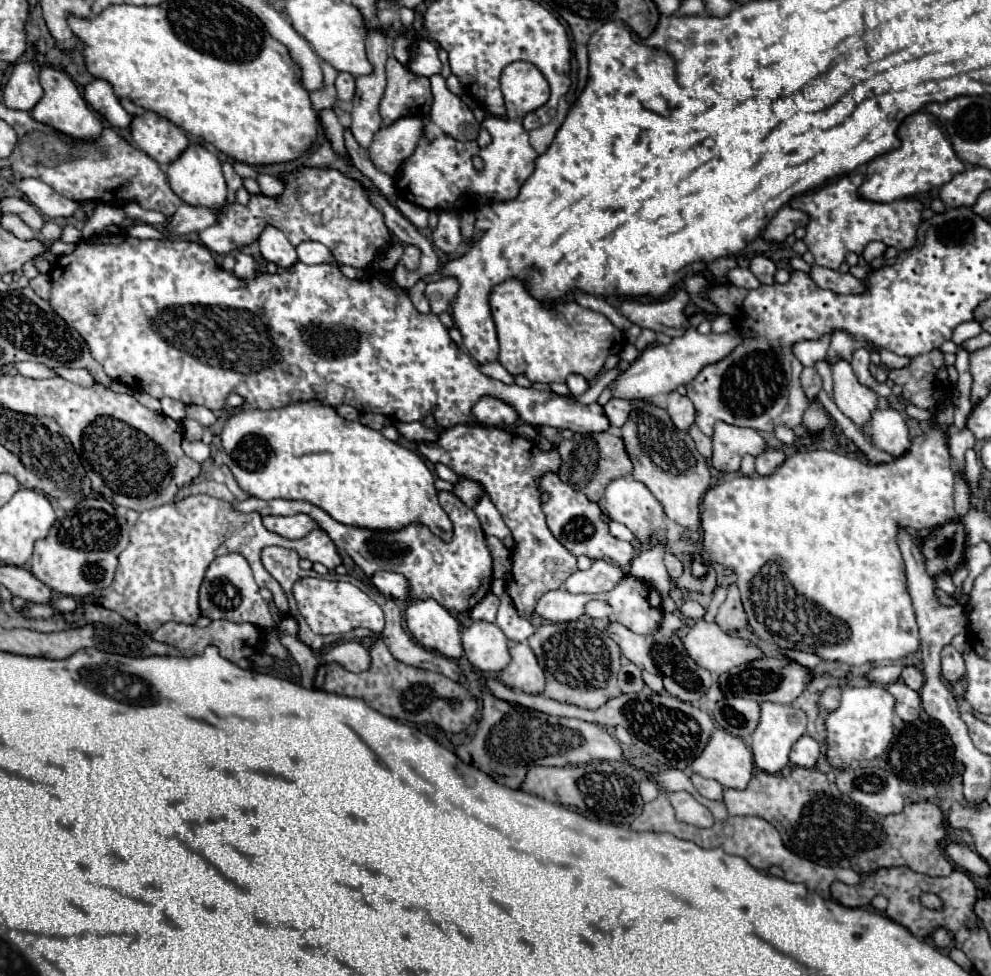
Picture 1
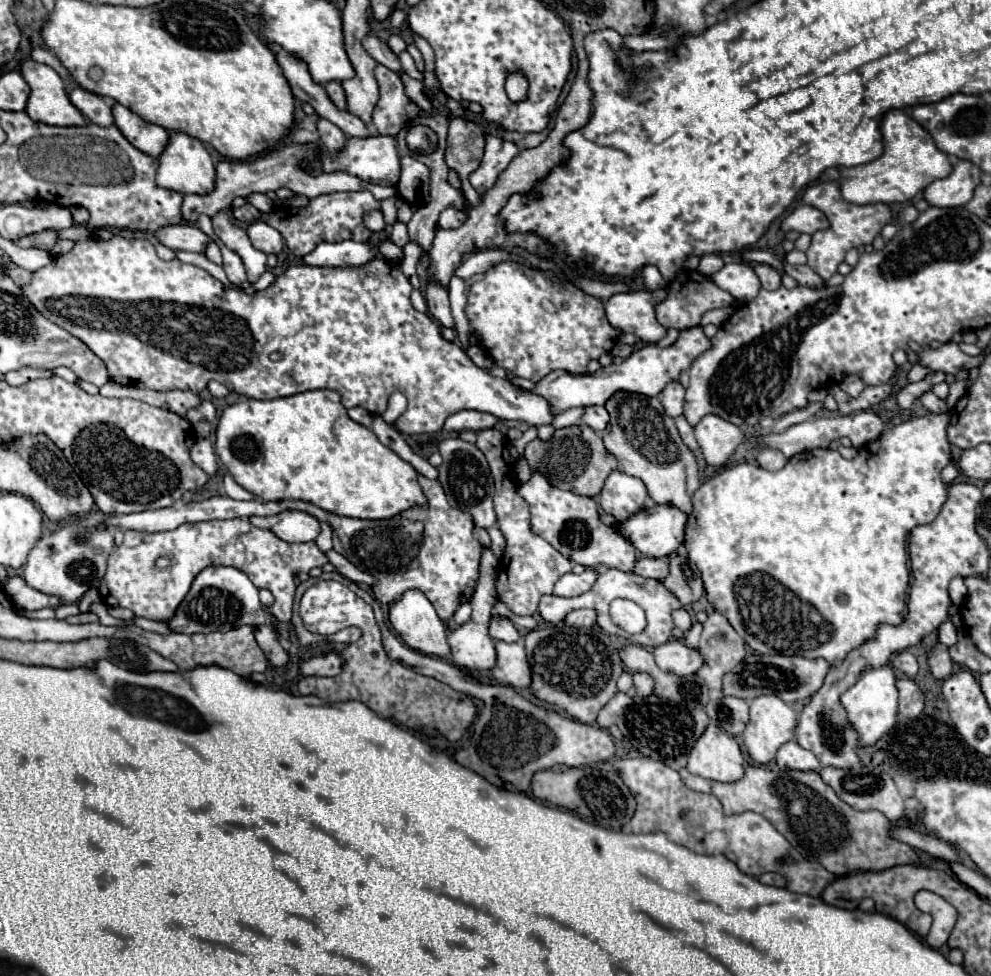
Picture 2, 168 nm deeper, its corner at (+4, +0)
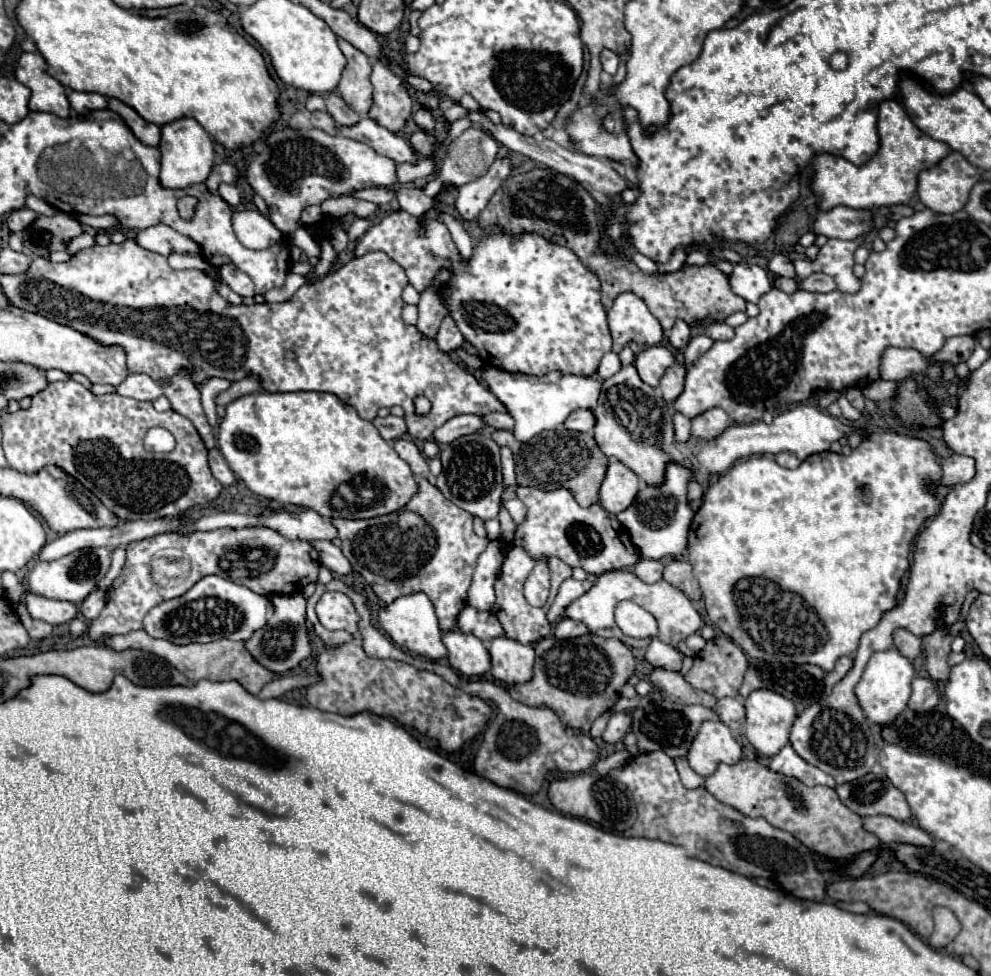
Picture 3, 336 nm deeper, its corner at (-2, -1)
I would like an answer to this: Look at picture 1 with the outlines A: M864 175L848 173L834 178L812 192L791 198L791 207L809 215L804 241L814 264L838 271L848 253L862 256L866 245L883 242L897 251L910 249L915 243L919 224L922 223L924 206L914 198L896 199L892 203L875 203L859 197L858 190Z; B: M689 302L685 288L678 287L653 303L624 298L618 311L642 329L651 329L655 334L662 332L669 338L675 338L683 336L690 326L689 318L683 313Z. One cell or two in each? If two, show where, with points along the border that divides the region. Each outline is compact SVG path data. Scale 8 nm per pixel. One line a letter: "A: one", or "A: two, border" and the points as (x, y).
A: one
B: one

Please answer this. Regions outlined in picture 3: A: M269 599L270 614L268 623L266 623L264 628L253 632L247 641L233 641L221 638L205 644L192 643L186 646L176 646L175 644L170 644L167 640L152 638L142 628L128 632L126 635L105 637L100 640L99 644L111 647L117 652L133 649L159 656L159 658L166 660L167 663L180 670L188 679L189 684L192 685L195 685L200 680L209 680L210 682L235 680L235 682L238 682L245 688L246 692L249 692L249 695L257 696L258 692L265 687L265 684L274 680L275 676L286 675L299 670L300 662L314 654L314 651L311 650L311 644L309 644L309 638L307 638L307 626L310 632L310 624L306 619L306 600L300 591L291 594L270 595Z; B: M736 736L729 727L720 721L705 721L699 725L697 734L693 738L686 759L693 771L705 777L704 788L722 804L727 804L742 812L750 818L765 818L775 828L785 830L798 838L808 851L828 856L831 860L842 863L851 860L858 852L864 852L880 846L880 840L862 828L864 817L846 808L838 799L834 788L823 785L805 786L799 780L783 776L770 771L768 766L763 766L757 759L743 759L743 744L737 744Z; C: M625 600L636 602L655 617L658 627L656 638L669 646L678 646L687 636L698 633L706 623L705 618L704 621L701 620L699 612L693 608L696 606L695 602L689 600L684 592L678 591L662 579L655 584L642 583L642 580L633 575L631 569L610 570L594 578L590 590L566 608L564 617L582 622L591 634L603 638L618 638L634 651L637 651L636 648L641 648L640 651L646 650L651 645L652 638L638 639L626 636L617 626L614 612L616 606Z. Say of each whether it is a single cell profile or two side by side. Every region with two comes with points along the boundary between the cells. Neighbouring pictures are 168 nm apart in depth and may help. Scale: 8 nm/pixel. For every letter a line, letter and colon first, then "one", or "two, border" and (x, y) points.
A: two, border (244, 641), (243, 644), (246, 651), (274, 676)
B: two, border (742, 759), (732, 764), (721, 762), (705, 777)
C: one

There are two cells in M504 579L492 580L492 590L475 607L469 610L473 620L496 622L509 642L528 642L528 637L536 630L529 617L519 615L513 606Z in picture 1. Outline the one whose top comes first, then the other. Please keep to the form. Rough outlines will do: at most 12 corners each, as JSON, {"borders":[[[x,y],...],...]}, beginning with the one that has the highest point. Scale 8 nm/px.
{"borders":[[[504,579],[492,580],[500,600],[496,624],[509,642],[528,642],[536,630],[513,606]],[[492,591],[469,610],[473,620],[496,622],[500,600]]]}

